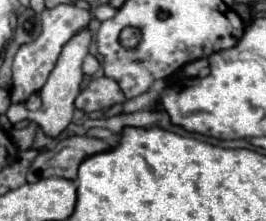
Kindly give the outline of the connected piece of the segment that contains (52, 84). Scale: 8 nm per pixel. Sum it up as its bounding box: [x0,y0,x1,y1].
[33,28,91,136]

